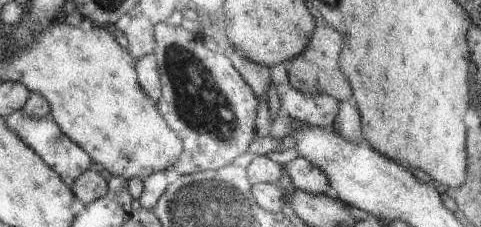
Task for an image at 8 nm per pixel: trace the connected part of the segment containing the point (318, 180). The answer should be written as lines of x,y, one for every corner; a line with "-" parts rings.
296,157
286,166
286,170
295,190
312,194
324,194
328,191
329,182
326,175
319,168
311,165
305,157

